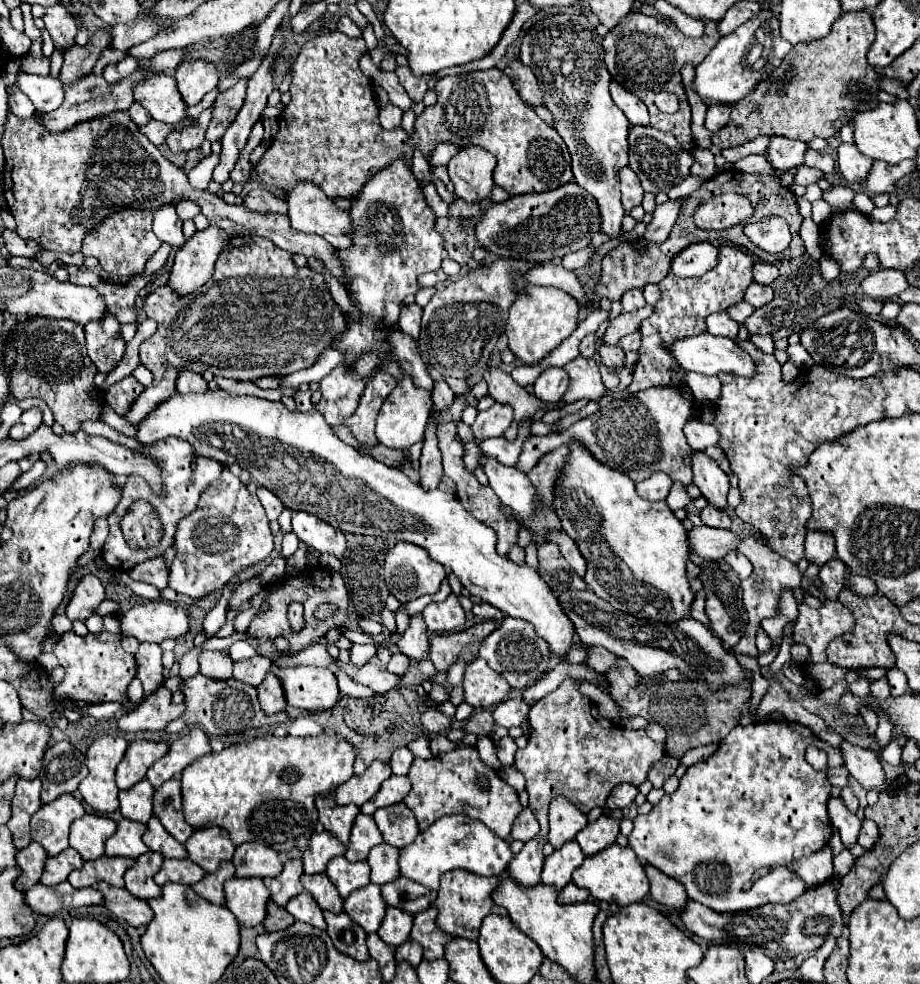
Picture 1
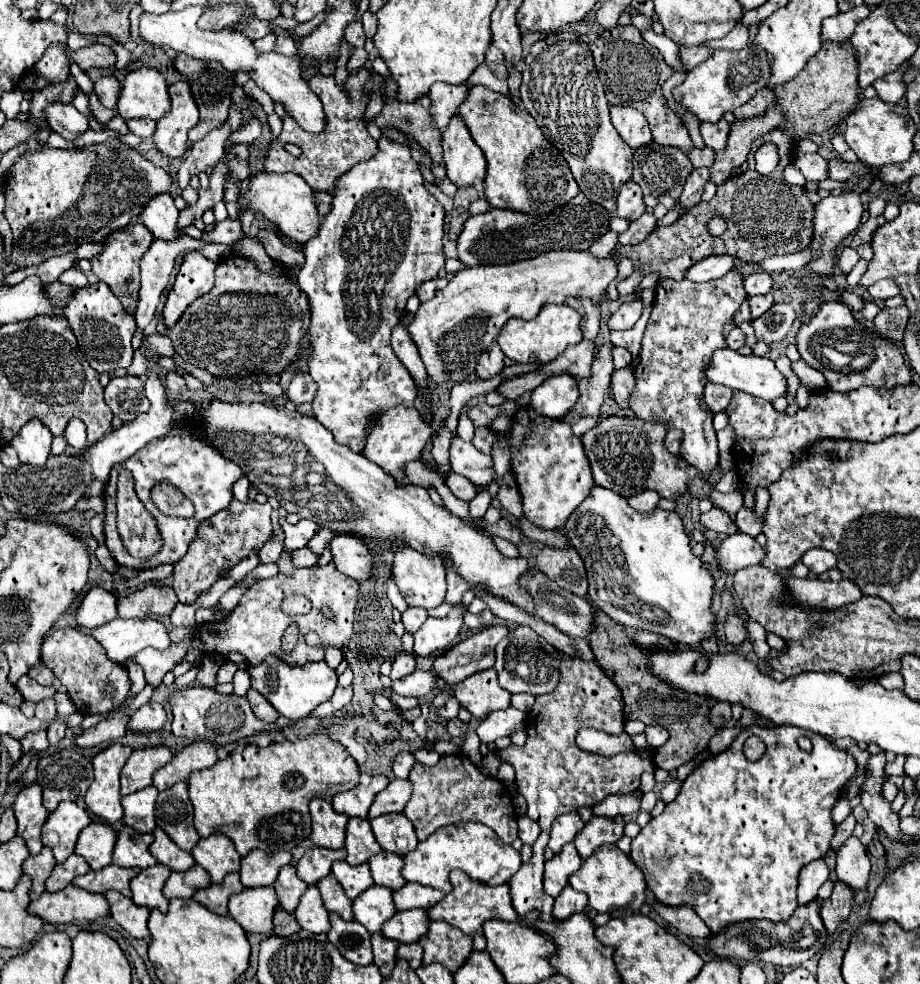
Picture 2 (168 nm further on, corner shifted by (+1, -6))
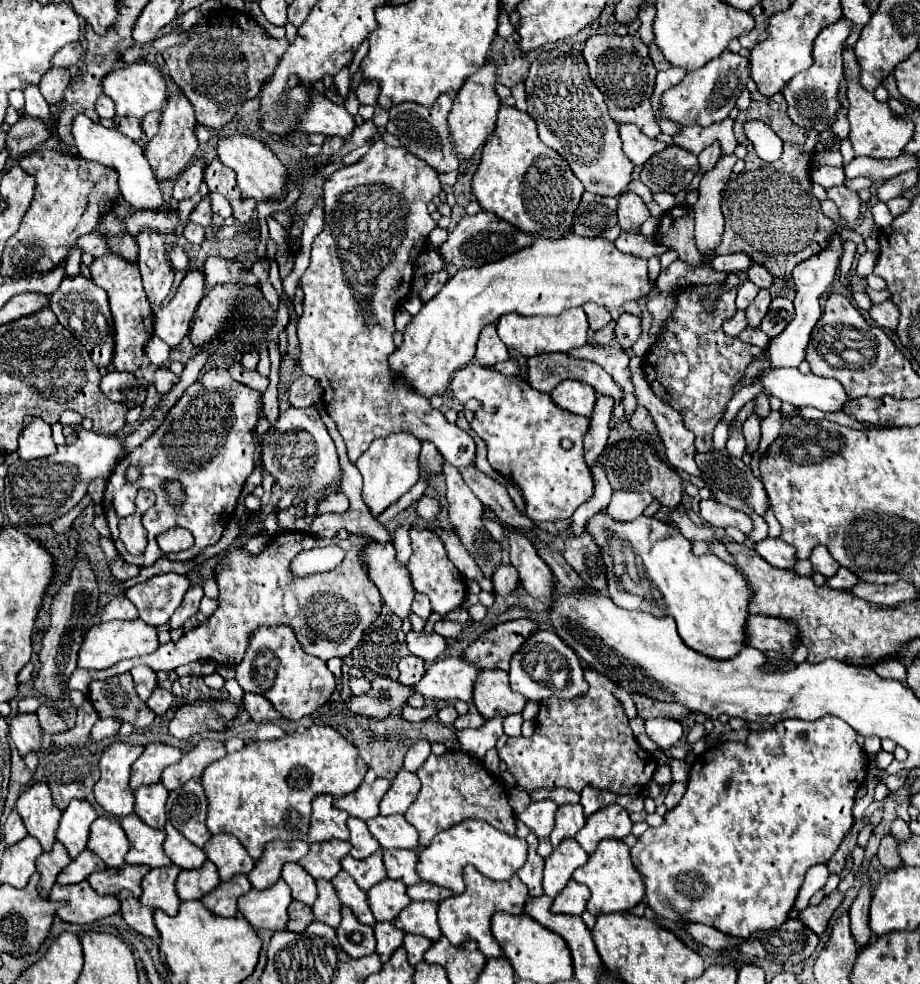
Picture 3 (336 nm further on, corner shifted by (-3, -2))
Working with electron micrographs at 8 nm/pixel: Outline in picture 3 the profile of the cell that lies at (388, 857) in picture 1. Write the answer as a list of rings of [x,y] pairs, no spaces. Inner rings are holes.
[[[384,850],[384,864],[388,878],[402,880],[406,886],[422,882],[416,872],[418,856],[414,850]]]

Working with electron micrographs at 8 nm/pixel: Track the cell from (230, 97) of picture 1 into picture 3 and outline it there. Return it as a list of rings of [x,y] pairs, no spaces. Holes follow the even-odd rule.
[[[196,160],[196,162],[192,162],[192,166],[188,166],[188,168],[180,174],[180,178],[176,180],[174,200],[182,202],[182,200],[192,198],[192,196],[198,192],[200,184],[202,184],[202,178],[204,178],[204,164],[202,164],[202,160]]]

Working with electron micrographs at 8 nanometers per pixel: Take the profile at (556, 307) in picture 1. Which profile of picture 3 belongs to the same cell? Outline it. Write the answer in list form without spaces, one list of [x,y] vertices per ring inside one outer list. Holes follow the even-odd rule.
[[[570,308],[558,316],[526,318],[520,314],[506,314],[498,320],[498,336],[510,348],[516,348],[522,356],[538,356],[542,352],[568,352],[580,348],[588,340],[588,320],[582,308]]]

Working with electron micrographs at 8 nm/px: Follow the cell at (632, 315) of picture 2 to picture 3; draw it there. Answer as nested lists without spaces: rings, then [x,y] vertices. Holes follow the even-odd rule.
[[[620,314],[618,322],[616,322],[616,340],[618,344],[628,350],[634,346],[634,342],[642,336],[642,324],[636,316],[632,314]]]

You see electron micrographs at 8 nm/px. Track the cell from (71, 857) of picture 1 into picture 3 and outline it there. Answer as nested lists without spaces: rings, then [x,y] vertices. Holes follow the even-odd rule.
[[[84,850],[76,860],[72,860],[68,864],[68,868],[64,868],[58,874],[58,884],[76,884],[76,882],[82,882],[92,872],[98,872],[98,870],[106,870],[106,864],[92,850]]]

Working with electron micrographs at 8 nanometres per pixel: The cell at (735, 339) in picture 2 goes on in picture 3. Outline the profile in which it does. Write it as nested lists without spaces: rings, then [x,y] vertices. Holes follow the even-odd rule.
[[[746,328],[740,334],[740,340],[746,342],[746,344],[752,344],[752,346],[758,346],[762,350],[766,350],[768,348],[768,342],[770,342],[770,338],[762,330],[758,330],[758,328]]]

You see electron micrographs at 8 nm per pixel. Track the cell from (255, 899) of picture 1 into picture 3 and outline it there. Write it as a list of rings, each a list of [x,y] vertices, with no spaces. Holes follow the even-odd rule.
[[[278,880],[268,890],[250,890],[238,898],[240,914],[258,930],[286,930],[288,906],[292,902],[290,888],[284,880]]]

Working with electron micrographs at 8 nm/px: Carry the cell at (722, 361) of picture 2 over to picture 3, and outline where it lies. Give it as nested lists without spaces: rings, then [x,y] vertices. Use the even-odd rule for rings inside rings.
[[[776,368],[776,370],[764,370],[760,376],[754,378],[754,382],[762,382],[764,390],[768,390],[772,396],[780,398],[782,402],[788,402],[796,408],[812,406],[822,412],[840,412],[844,404],[848,402],[848,396],[842,388],[842,384],[834,378],[820,378],[816,374],[802,374],[798,368]]]

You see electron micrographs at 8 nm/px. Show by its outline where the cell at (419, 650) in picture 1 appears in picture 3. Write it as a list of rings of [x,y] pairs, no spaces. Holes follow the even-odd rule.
[[[416,594],[414,596],[414,602],[412,602],[412,612],[424,620],[428,620],[428,616],[432,614],[432,608],[430,608],[430,600],[426,594]]]

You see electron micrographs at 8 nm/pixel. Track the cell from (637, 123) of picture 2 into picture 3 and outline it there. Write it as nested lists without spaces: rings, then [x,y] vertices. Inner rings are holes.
[[[622,124],[620,126],[620,138],[624,142],[624,154],[636,166],[644,166],[654,154],[658,154],[666,148],[664,142],[644,136],[634,124]]]

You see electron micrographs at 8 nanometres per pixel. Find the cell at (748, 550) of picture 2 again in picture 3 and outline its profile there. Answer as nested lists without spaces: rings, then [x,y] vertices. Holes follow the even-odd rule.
[[[766,538],[766,540],[758,542],[756,552],[772,566],[786,568],[786,570],[792,570],[798,560],[796,552],[794,552],[794,548],[790,548],[790,544],[786,544],[784,540],[774,540],[774,538]]]

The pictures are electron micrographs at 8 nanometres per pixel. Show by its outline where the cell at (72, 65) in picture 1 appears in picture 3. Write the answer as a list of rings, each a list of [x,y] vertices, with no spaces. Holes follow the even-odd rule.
[[[24,116],[24,120],[18,120],[18,124],[14,124],[8,130],[6,148],[10,150],[10,158],[20,158],[22,154],[36,148],[48,138],[50,138],[50,132],[40,118]]]

